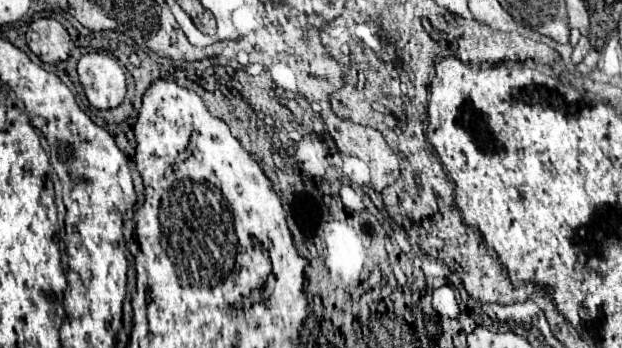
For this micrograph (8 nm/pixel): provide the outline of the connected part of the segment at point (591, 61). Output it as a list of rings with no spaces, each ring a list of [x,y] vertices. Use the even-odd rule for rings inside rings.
[[[590,50],[588,56],[586,56],[578,66],[576,66],[576,70],[578,70],[580,74],[588,74],[588,72],[596,70],[596,62],[598,62],[598,54],[596,54],[594,50]]]

